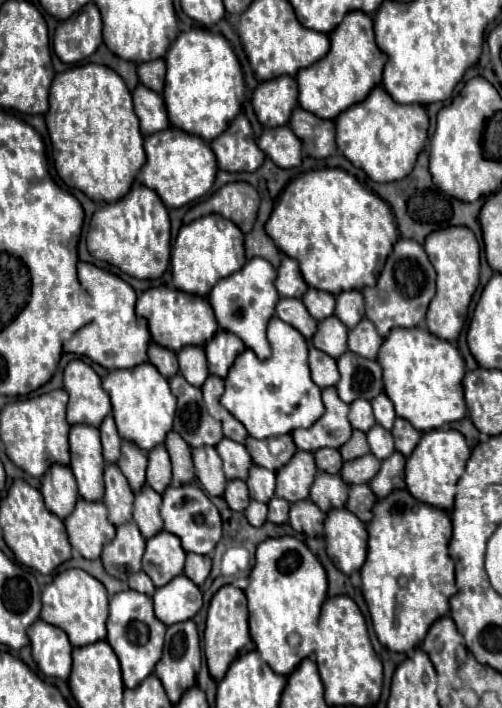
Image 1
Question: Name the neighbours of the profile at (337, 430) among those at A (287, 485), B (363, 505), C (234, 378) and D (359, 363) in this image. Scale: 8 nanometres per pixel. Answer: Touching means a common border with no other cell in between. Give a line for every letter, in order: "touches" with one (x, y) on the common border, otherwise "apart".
A: touches (306, 449)
B: apart
C: touches (318, 418)
D: touches (340, 397)

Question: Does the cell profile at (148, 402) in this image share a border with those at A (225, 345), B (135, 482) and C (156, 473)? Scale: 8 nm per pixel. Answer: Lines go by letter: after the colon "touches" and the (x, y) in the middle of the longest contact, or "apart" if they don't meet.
A: apart
B: touches (136, 444)
C: touches (154, 446)

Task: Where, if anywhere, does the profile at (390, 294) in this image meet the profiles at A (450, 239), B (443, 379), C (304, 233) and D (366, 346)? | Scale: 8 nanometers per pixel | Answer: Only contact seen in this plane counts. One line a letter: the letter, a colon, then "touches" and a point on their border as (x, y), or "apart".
A: touches (435, 281)
B: touches (402, 327)
C: touches (381, 267)
D: touches (374, 325)

